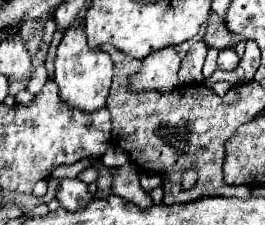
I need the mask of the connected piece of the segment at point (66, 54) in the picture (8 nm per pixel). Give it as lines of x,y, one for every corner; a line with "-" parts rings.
72,27
64,33
64,37
56,49
54,67
56,67
54,83
60,89
60,99
68,107
90,113
90,111
102,109
106,105
113,78
113,61
110,61
110,55
106,51
88,47
86,33
80,27

